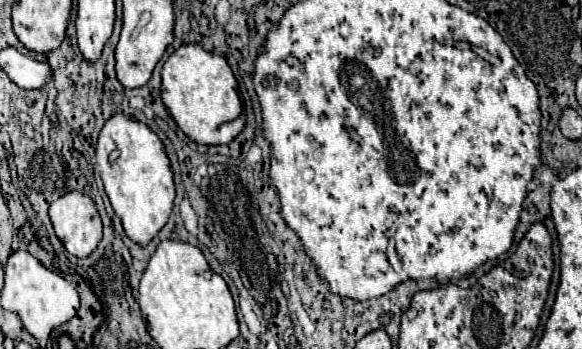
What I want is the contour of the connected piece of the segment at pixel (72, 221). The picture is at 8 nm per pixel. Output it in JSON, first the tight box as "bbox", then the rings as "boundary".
{"bbox":[49,192,101,258],"boundary":[[[67,192],[49,206],[53,230],[65,250],[75,258],[87,258],[101,240],[101,218],[95,204],[83,192]]]}

